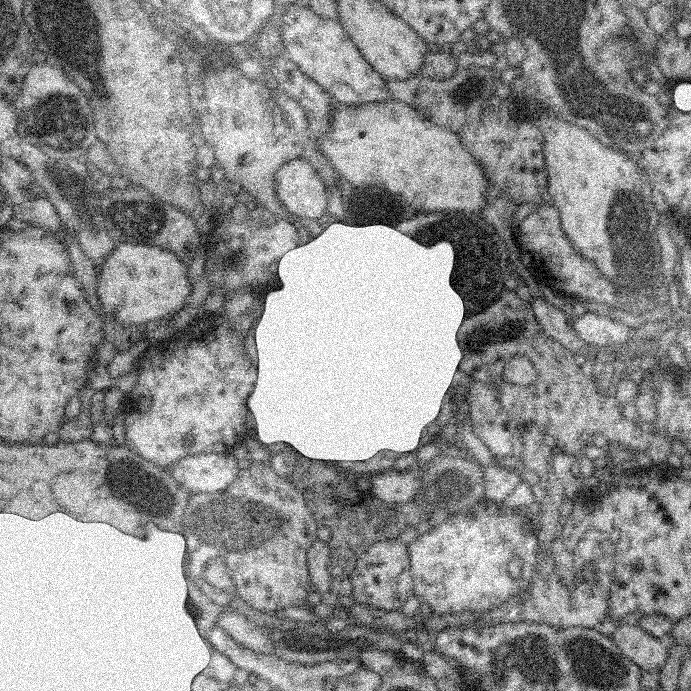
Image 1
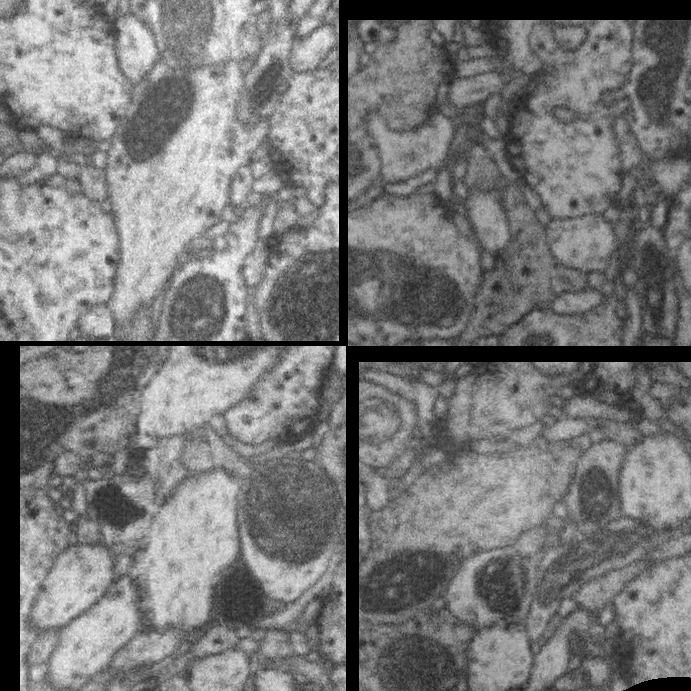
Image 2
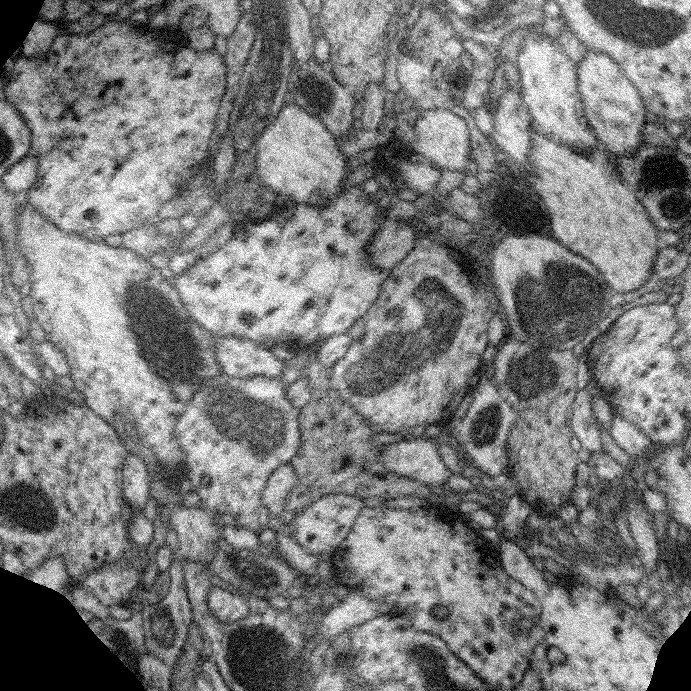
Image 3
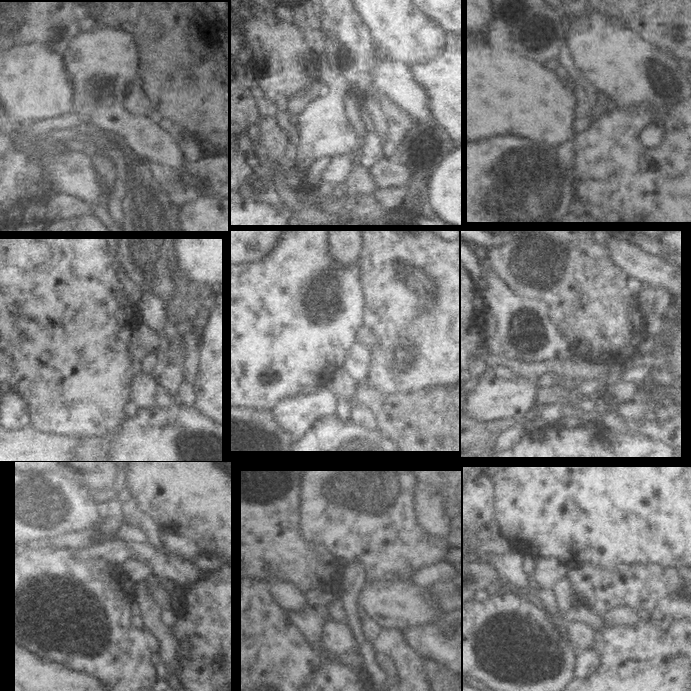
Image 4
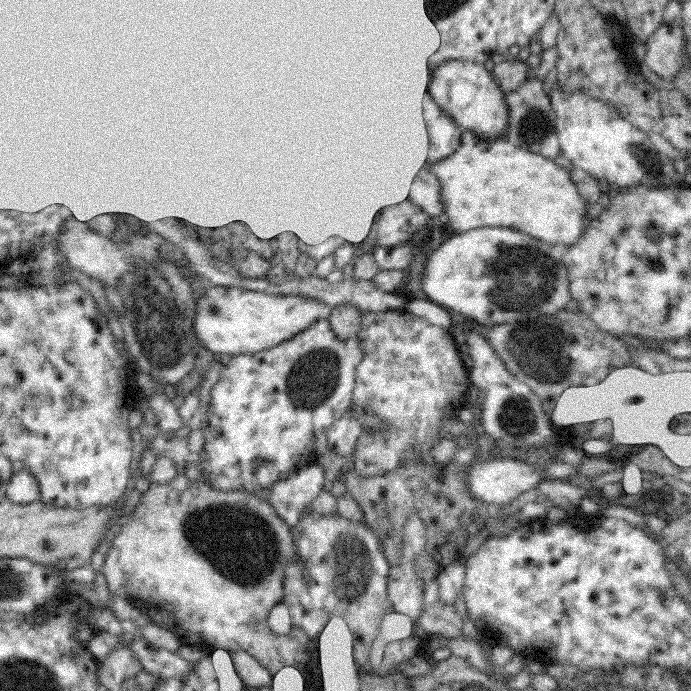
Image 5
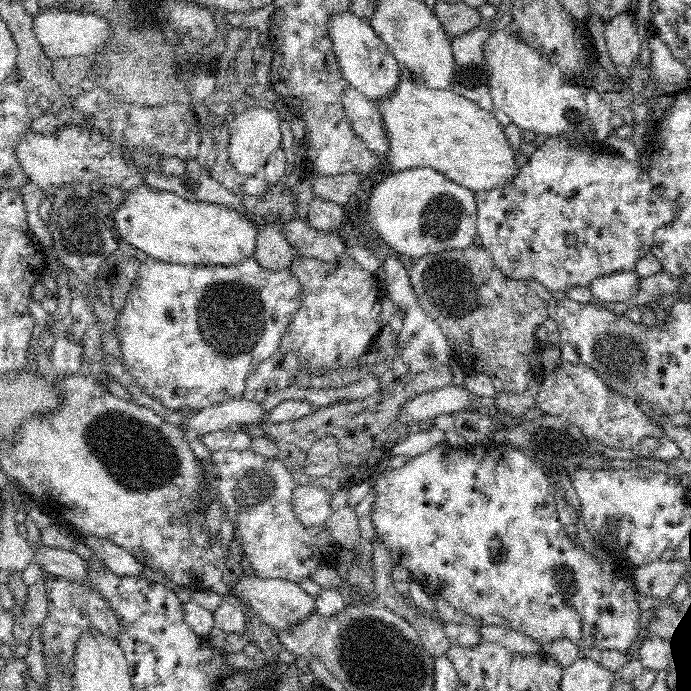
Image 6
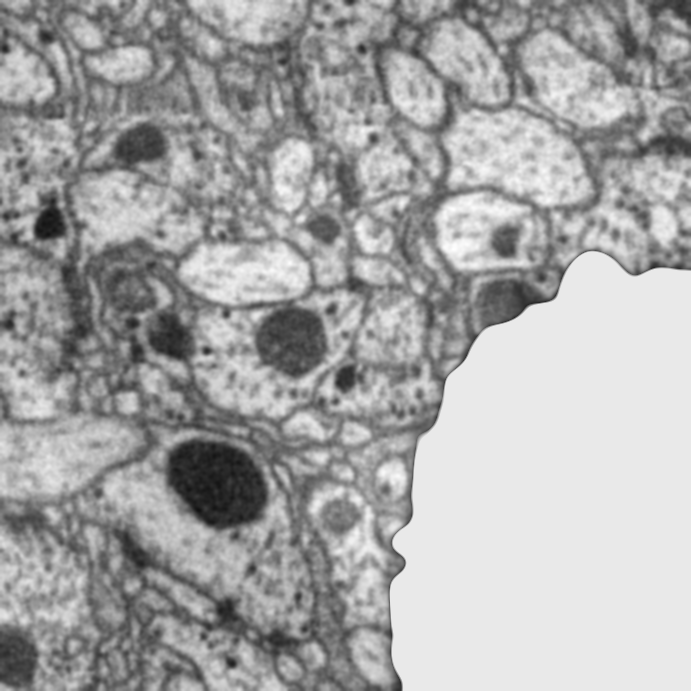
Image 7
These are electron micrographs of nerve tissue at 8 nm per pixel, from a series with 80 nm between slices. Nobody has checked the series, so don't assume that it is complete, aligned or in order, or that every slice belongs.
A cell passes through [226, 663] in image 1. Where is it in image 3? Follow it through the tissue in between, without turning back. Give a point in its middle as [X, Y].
[137, 481]

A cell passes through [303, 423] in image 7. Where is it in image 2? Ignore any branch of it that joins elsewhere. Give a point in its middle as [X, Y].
[136, 47]

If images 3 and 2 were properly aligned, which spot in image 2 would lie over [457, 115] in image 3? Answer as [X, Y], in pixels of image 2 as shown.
[186, 680]

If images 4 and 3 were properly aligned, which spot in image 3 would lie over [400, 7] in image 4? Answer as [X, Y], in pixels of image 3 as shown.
[569, 97]

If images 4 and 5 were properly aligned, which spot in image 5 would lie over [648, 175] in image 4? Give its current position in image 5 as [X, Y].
[652, 277]

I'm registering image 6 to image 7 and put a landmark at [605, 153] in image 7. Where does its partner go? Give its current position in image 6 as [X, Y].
[544, 147]

